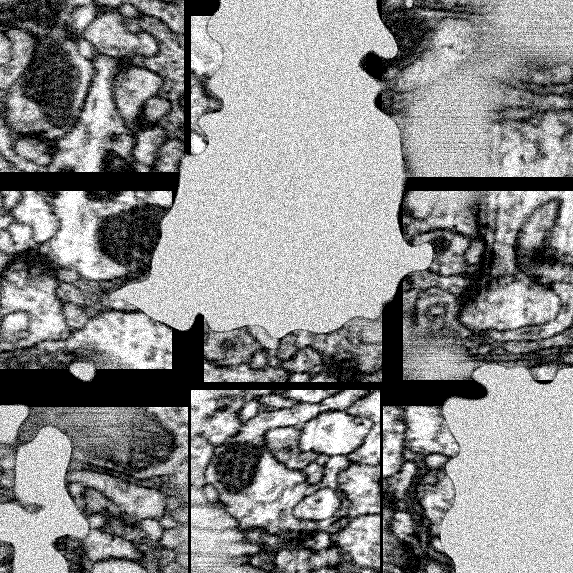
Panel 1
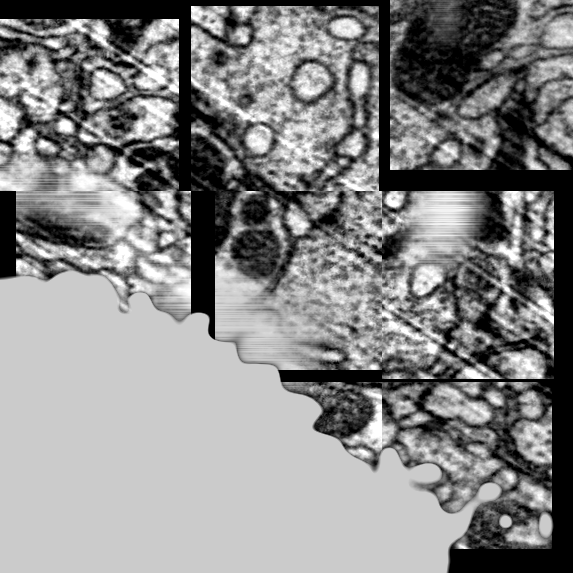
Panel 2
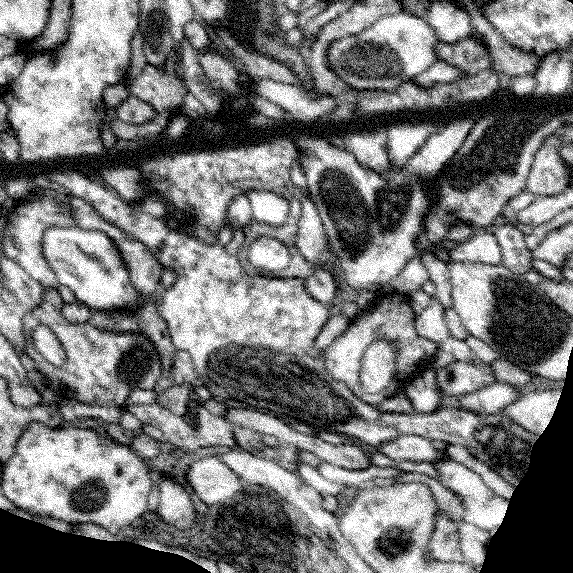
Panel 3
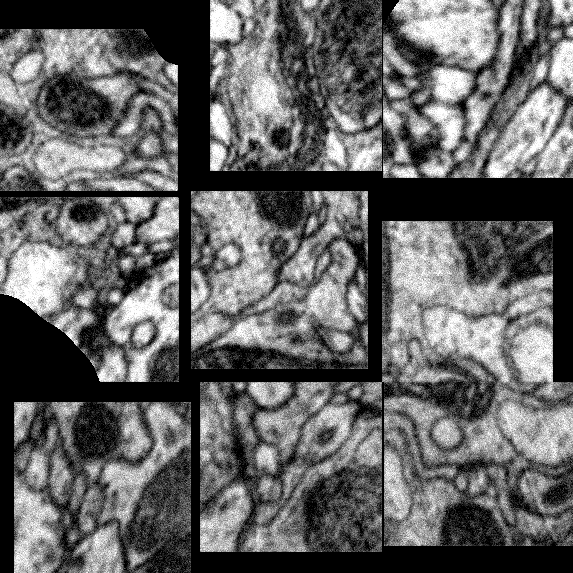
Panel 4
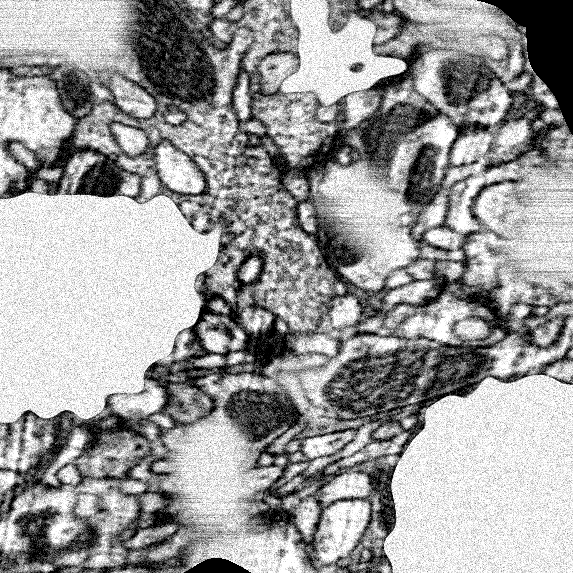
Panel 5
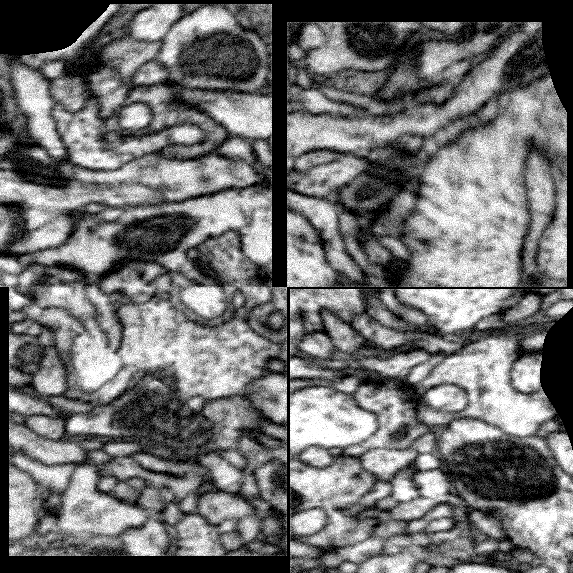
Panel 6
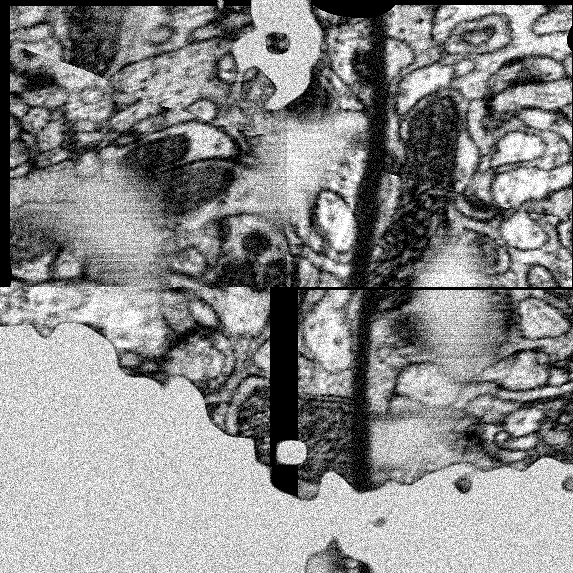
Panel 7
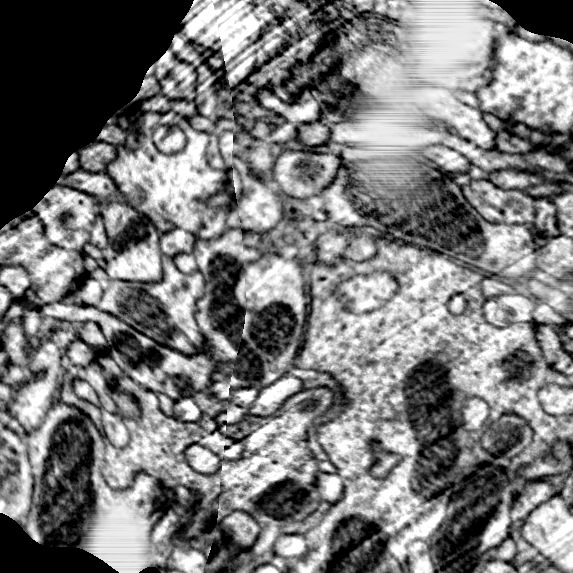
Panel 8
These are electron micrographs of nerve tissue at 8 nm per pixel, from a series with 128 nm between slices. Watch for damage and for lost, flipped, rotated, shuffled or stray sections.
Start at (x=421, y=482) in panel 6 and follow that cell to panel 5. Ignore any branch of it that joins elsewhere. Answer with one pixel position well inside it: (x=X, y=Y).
(x=68, y=475)

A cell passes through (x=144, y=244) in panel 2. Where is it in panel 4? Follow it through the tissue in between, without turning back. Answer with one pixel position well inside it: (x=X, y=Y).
(x=60, y=479)

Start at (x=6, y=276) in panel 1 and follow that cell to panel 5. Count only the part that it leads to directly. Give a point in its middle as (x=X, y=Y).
(x=434, y=317)

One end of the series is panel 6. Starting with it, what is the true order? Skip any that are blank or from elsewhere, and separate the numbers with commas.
6, 3, 1, 5, 2, 8, 7, 4

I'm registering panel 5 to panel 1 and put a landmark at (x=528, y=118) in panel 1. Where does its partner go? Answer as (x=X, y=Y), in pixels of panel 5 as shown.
(x=10, y=76)

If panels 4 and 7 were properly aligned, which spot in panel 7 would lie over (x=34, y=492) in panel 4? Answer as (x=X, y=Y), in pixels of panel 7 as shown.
(x=151, y=310)

